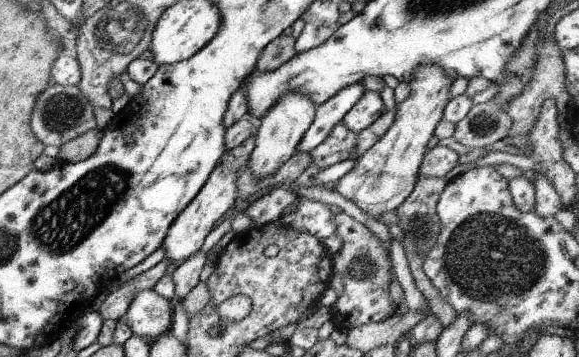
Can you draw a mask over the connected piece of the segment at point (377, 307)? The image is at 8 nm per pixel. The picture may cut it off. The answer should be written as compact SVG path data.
M344 212L335 215L337 231L342 237L342 249L334 256L334 271L344 274L344 291L331 308L332 323L335 329L352 330L371 322L380 322L393 315L393 302L389 297L391 280L390 257L380 246L378 238L364 226Z

